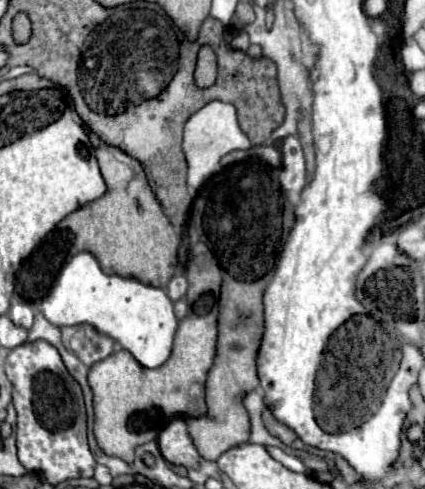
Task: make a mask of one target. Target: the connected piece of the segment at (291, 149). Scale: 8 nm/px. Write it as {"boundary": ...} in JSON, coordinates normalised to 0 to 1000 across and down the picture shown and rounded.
{"boundary":[[[673,278],[659,294],[659,315],[664,315],[664,344],[659,344],[664,384],[706,393],[720,376],[720,331],[701,282]]]}

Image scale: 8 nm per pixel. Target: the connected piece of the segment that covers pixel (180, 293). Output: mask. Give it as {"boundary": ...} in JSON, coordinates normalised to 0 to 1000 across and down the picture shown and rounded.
{"boundary":[[[414,560],[414,564],[400,573],[400,581],[391,585],[391,601],[400,605],[405,618],[414,618],[414,613],[428,613],[428,609],[433,609],[438,589],[442,589],[442,577],[438,577],[433,560]]]}

